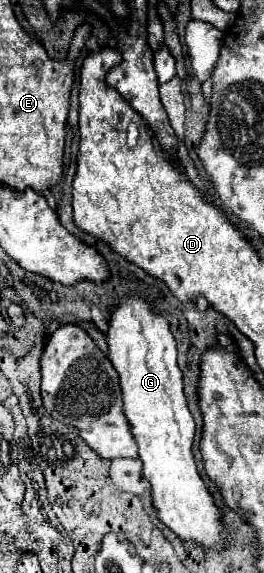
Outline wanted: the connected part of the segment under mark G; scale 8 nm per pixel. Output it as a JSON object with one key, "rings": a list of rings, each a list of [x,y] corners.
{"rings":[[[122,298],[108,320],[108,350],[110,362],[120,374],[120,388],[124,398],[124,414],[130,424],[130,432],[138,444],[138,454],[144,464],[144,478],[152,484],[152,508],[158,520],[170,528],[180,540],[200,544],[204,550],[222,552],[228,548],[228,530],[222,522],[222,510],[216,506],[212,494],[208,492],[204,480],[200,478],[192,454],[196,424],[186,406],[186,396],[182,392],[182,372],[176,364],[176,340],[164,316],[152,312],[152,308],[142,298]]]}

